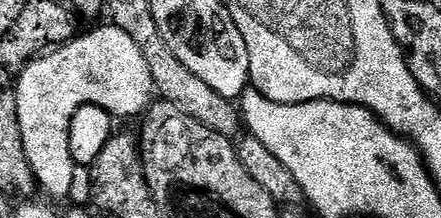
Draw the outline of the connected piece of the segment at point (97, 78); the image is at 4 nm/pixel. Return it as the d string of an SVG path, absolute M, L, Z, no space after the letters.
M105 26L47 50L17 76L18 116L26 156L37 186L54 195L66 195L74 187L76 164L70 152L70 118L79 109L99 107L118 117L122 102L130 95L131 113L141 116L156 95L148 61L144 61L136 41L119 27Z

